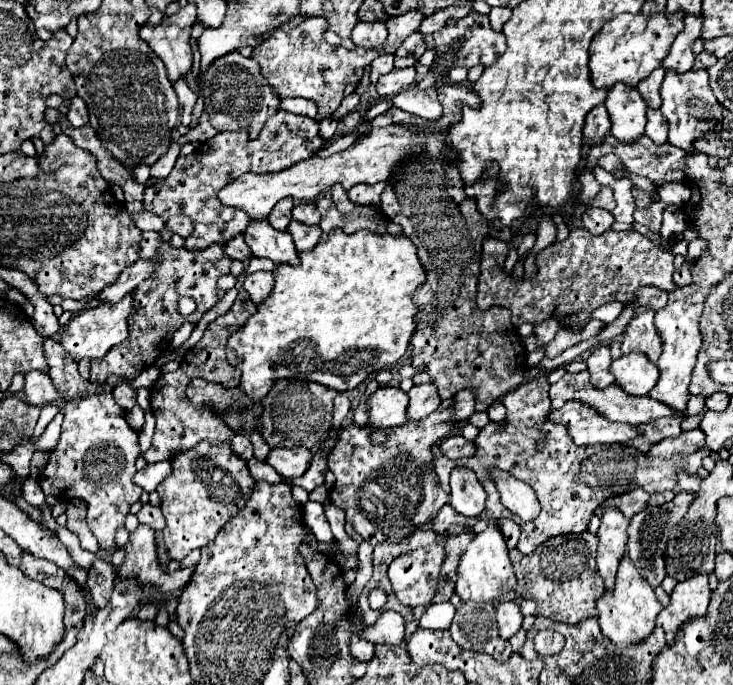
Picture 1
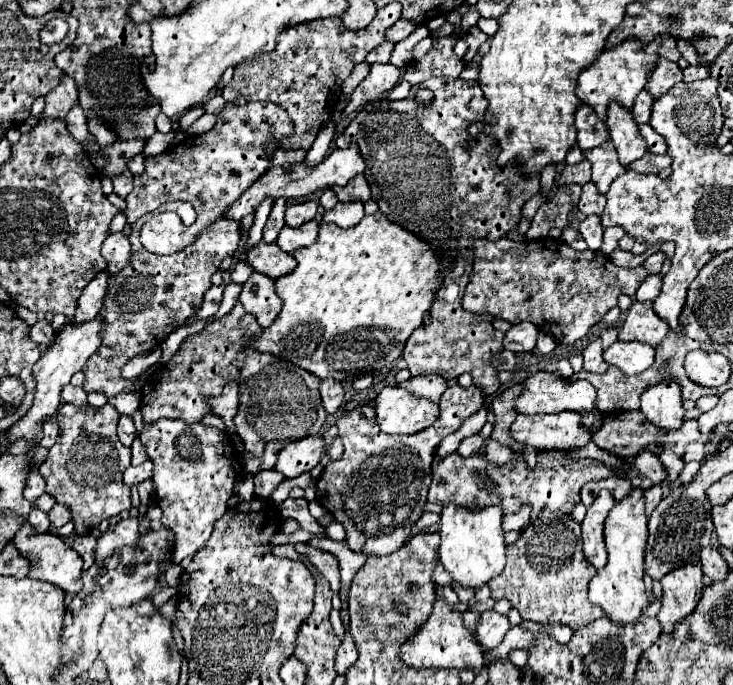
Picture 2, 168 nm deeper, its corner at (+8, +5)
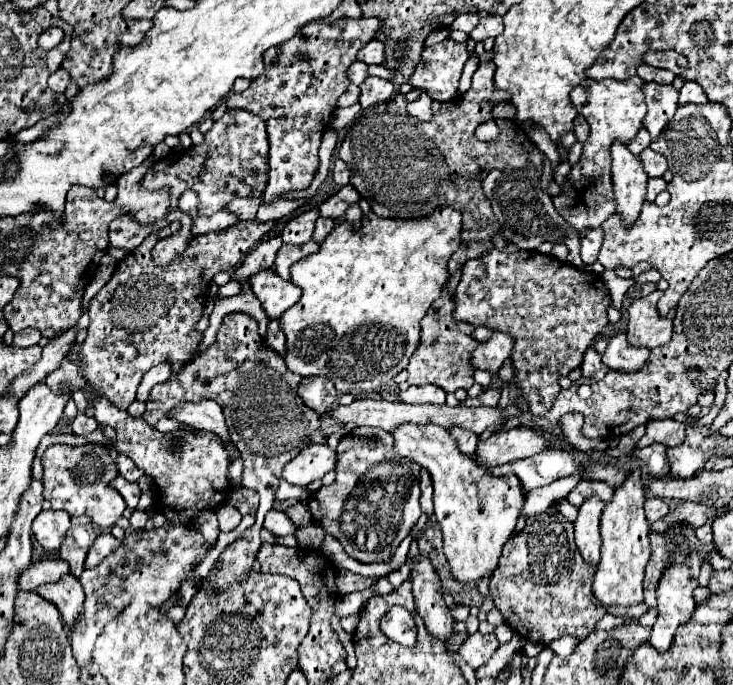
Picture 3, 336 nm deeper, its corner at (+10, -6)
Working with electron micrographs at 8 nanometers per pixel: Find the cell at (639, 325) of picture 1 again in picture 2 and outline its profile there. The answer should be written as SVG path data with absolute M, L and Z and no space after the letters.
M635 300L627 312L623 328L619 330L619 340L625 342L637 340L637 342L647 342L651 346L657 346L667 332L669 326L665 320L661 320L655 314L653 304Z

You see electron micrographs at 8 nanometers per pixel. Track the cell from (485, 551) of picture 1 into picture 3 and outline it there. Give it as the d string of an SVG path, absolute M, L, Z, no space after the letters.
M403 423L391 435L397 455L419 461L433 479L435 519L443 531L443 551L451 575L459 583L479 583L483 577L491 577L525 501L519 479L515 475L495 477L485 469L477 469L473 459L459 453L449 431L435 423Z

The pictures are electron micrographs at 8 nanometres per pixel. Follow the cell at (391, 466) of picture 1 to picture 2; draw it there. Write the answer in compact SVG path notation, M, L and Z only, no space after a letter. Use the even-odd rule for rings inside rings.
M471 384L469 388L461 388L461 386L449 386L439 402L441 408L441 416L439 420L427 428L427 432L417 432L413 436L389 436L385 432L381 432L381 428L377 426L375 420L375 410L369 406L357 406L353 412L343 414L337 420L337 428L339 428L339 438L343 440L345 446L345 454L341 460L335 462L327 462L323 474L319 476L315 488L317 488L317 502L337 520L343 524L343 528L347 530L347 538L345 542L349 544L349 548L353 552L363 552L363 554L393 554L395 550L399 550L405 540L409 538L411 526L421 518L423 514L423 506L427 502L427 490L431 484L431 462L435 458L435 448L437 444L451 432L455 432L465 418L469 418L471 414L475 414L479 408L485 406L485 394L481 388L477 388L475 384ZM403 458L403 474L397 474L397 470L393 470L391 464L399 462ZM363 466L379 466L377 472L373 474L365 474Z

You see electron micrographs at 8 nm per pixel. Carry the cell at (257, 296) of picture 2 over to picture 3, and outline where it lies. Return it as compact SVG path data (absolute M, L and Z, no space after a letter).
M269 319L269 323L267 323L265 345L271 347L273 351L277 351L279 355L285 353L285 335L283 335L283 331L279 329L279 321L277 321L277 319Z

